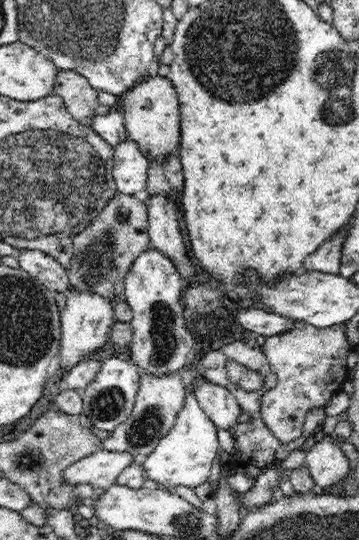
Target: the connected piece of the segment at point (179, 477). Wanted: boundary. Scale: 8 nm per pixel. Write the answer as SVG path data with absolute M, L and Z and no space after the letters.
M199 352L190 355L189 364L181 372L180 382L183 382L184 404L179 410L171 430L159 441L152 453L141 460L146 472L148 483L156 482L156 488L173 491L177 486L195 488L209 481L213 468L213 460L218 457L219 440L216 424L203 412L197 399L197 384L202 380L201 360Z

